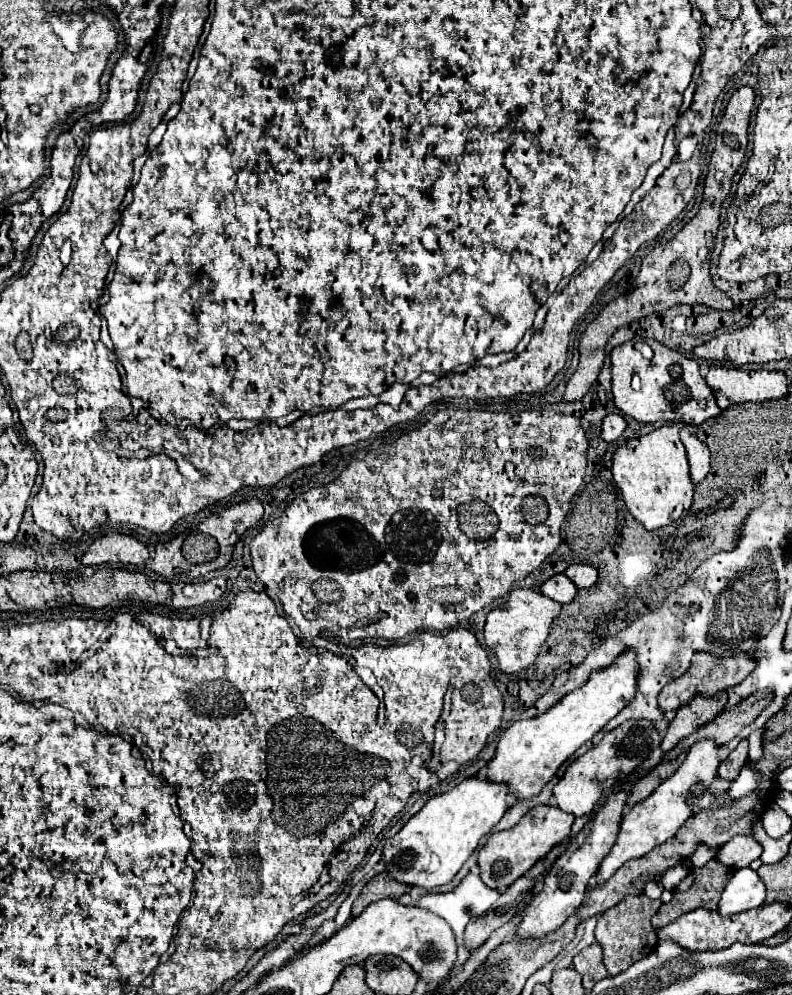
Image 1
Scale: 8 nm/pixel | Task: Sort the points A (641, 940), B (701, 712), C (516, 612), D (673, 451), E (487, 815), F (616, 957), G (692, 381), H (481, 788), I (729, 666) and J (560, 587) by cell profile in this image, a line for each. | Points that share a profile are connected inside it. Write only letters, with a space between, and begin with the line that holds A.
A F
B
C
D
E H
G
I
J

